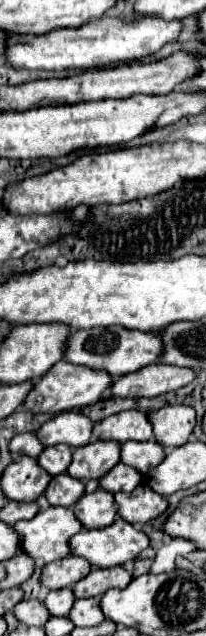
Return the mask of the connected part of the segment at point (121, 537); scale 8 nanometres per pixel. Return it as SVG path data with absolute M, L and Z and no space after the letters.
M121 517L105 529L83 529L71 537L71 553L103 569L133 561L147 547L149 537Z

